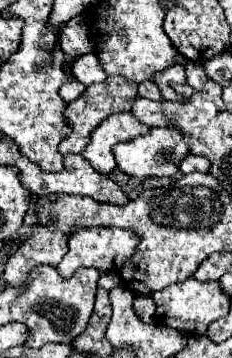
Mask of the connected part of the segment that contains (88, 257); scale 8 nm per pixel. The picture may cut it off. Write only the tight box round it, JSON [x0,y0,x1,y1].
[56,227,140,277]

